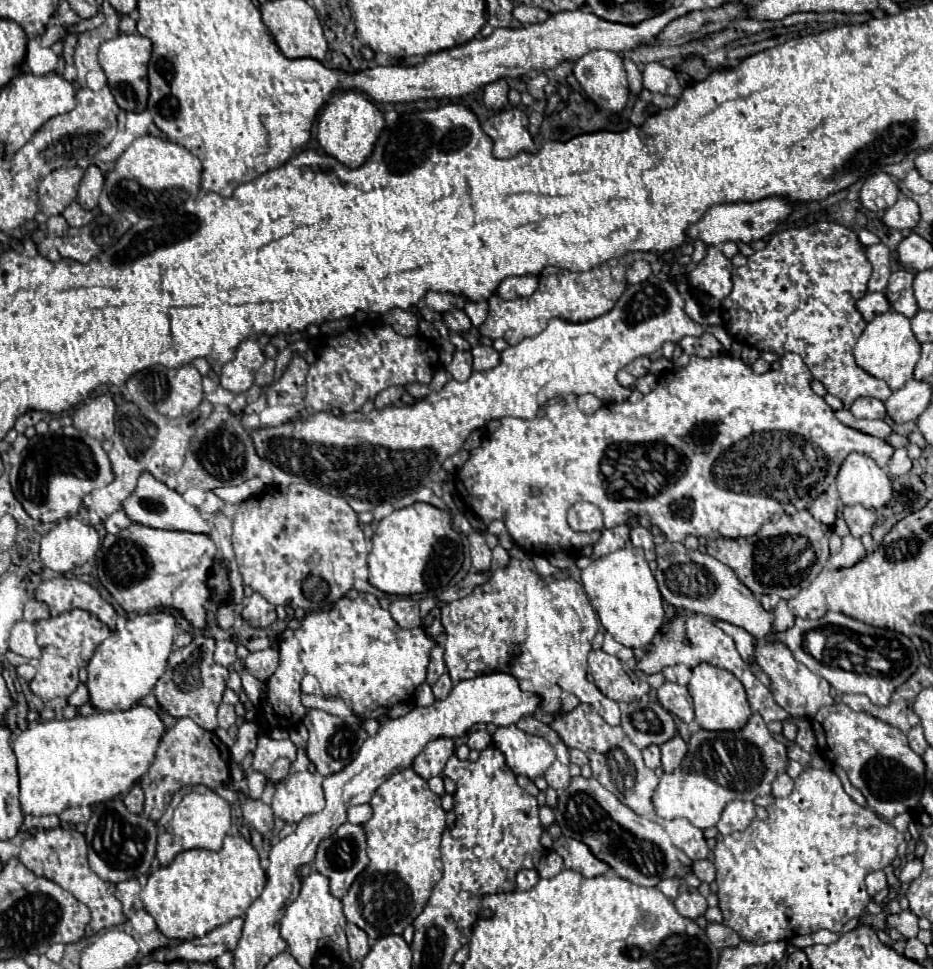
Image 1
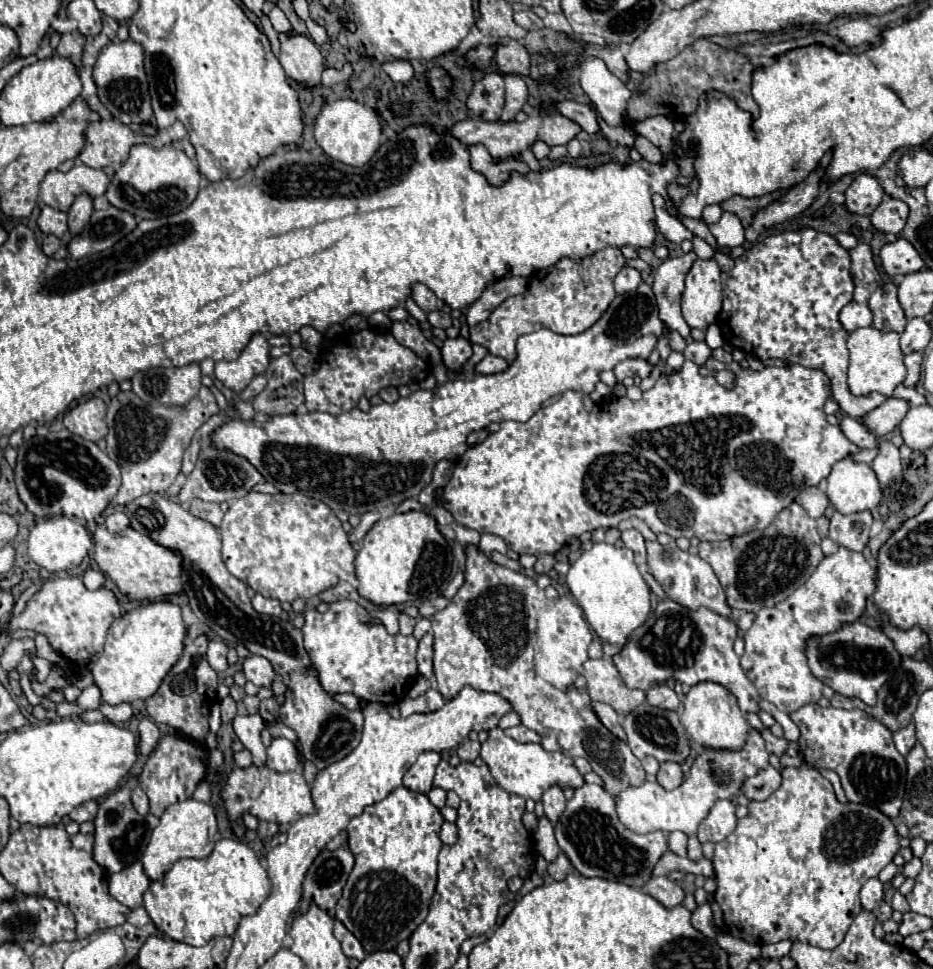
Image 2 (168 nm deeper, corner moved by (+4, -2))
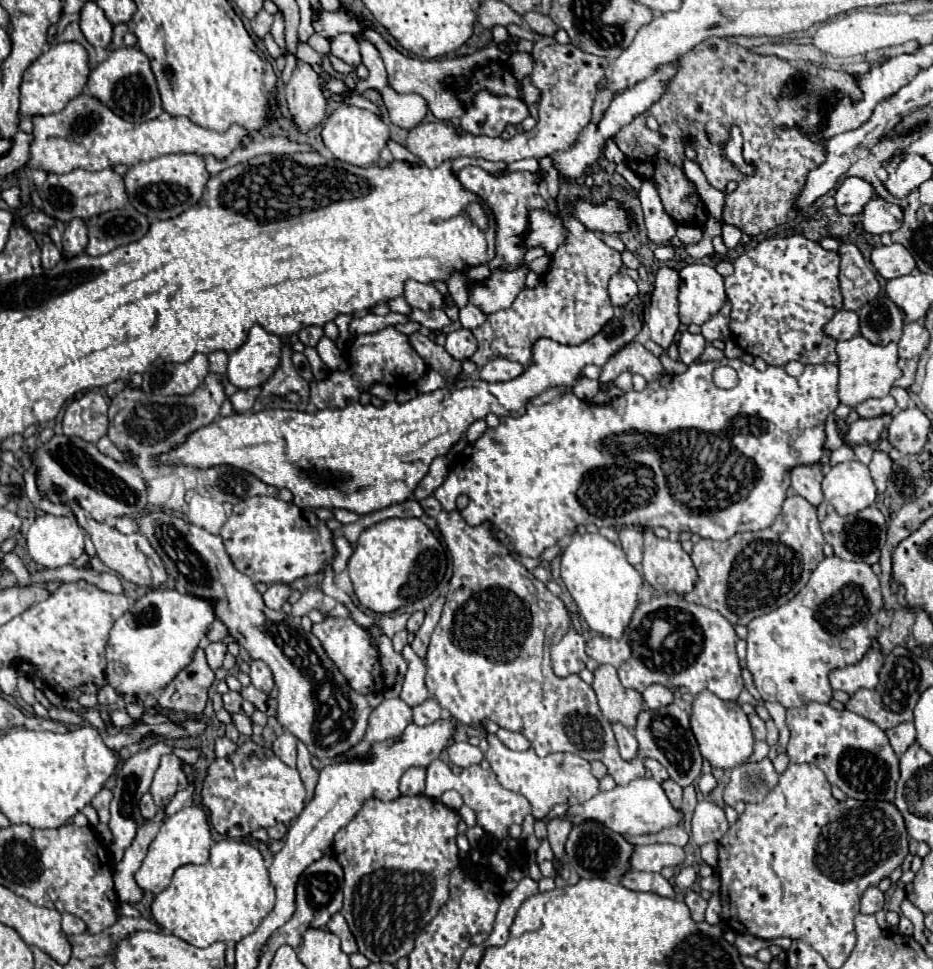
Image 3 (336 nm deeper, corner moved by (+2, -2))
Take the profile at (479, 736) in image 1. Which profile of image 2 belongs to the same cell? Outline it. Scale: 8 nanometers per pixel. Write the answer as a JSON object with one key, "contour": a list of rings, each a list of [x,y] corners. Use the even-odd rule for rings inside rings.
{"contour":[[[465,740],[459,748],[457,748],[457,756],[461,762],[473,762],[479,756],[481,744],[479,740]]]}

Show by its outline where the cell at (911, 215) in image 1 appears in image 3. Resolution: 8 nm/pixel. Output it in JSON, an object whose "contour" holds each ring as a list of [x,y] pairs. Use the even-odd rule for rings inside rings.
{"contour":[[[873,198],[863,210],[863,228],[869,234],[883,234],[895,232],[903,224],[903,208],[883,198]]]}

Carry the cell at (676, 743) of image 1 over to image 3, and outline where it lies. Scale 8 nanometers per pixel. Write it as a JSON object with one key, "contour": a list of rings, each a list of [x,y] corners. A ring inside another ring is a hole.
{"contour":[[[667,778],[663,784],[663,790],[665,790],[665,794],[667,794],[667,798],[673,802],[673,806],[675,808],[681,808],[681,796],[683,796],[683,788],[675,782],[675,780],[671,780],[671,778]]]}

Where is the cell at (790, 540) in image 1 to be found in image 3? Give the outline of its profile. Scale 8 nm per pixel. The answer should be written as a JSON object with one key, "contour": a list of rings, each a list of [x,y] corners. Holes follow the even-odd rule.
{"contour":[[[791,494],[769,528],[741,532],[725,542],[699,540],[691,552],[699,582],[683,598],[721,612],[731,624],[747,626],[753,618],[789,602],[807,584],[811,572],[825,558],[823,544],[817,510],[805,498]]]}

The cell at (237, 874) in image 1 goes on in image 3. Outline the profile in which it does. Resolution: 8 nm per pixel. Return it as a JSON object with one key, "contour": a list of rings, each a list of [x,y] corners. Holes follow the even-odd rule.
{"contour":[[[221,840],[211,846],[211,856],[205,864],[199,864],[199,866],[185,864],[175,870],[169,888],[159,892],[153,898],[151,912],[153,912],[155,922],[161,928],[169,930],[177,938],[181,938],[197,948],[201,948],[201,944],[205,944],[205,948],[207,948],[219,940],[221,942],[231,942],[231,940],[239,942],[243,936],[255,932],[259,922],[271,912],[273,904],[275,904],[275,890],[269,882],[269,872],[265,868],[261,852],[245,842]]]}

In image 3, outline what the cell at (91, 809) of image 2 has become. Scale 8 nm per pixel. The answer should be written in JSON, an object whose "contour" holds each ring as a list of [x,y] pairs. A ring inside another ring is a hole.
{"contour":[[[103,788],[93,800],[91,800],[91,806],[97,810],[97,814],[99,814],[99,820],[103,822],[103,824],[107,824],[109,822],[109,800],[111,800],[111,790],[107,790],[107,788]]]}

